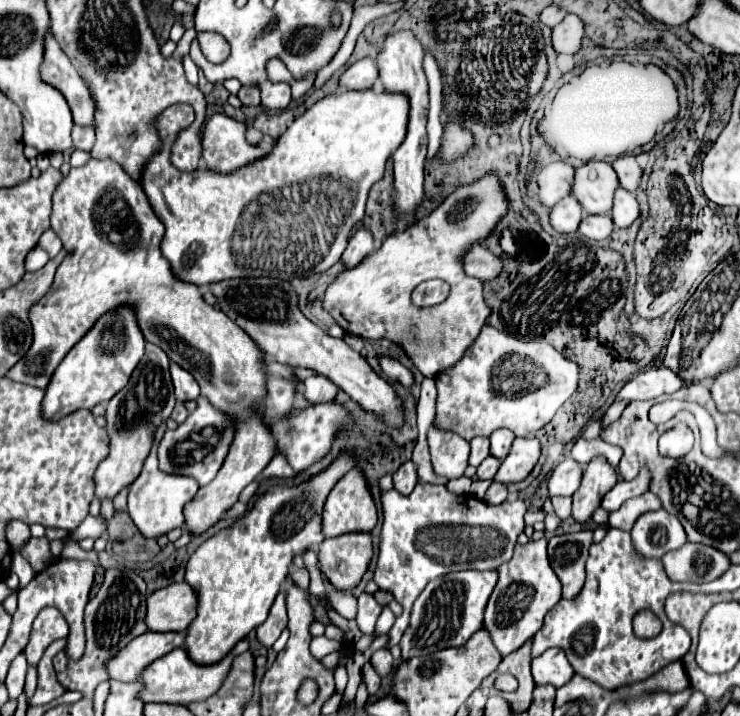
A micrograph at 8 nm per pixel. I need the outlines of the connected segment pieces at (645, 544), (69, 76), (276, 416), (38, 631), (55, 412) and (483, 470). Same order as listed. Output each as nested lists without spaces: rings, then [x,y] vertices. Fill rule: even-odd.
[[[664,509],[648,511],[638,517],[632,531],[632,545],[640,557],[660,559],[664,553],[678,549],[686,543],[686,533],[676,517]]]
[[[50,33],[46,35],[44,47],[42,79],[64,93],[76,125],[94,129],[94,99],[90,97],[90,89],[86,89],[86,83],[78,77],[78,71]]]
[[[268,375],[268,379],[268,397],[264,399],[262,413],[276,437],[278,451],[288,457],[288,463],[294,471],[302,471],[304,467],[312,465],[316,459],[328,453],[334,439],[334,431],[348,421],[348,411],[334,401],[322,405],[308,405],[302,397],[300,383],[290,383],[272,375]]]
[[[54,607],[42,609],[38,613],[38,617],[34,619],[32,635],[24,649],[28,665],[38,665],[46,647],[50,643],[54,643],[56,639],[64,639],[66,635],[68,635],[68,625],[66,625],[66,619],[62,617],[62,613],[58,613],[58,609],[54,609]]]
[[[122,305],[110,313],[104,313],[94,327],[68,351],[54,371],[42,401],[42,413],[56,421],[76,409],[92,409],[102,401],[110,401],[128,383],[134,367],[144,355],[144,345],[146,339],[138,329],[132,305]]]
[[[486,457],[480,465],[478,465],[478,473],[476,473],[476,477],[478,479],[492,479],[494,475],[496,475],[496,471],[498,471],[498,467],[500,467],[500,461],[496,459],[496,457]]]

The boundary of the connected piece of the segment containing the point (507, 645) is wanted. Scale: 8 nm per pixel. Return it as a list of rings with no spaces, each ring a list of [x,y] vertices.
[[[546,539],[516,545],[514,557],[498,567],[498,583],[486,605],[484,629],[490,631],[496,649],[502,655],[508,655],[520,645],[524,645],[524,641],[534,637],[534,633],[542,627],[544,615],[558,603],[558,599],[560,581],[550,569],[550,561],[546,555]]]

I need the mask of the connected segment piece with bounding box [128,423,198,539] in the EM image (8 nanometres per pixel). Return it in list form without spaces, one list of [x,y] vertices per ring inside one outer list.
[[[166,423],[160,425],[160,429],[158,429],[158,433],[156,433],[154,449],[150,451],[150,455],[148,455],[148,459],[146,459],[146,463],[144,463],[144,469],[142,469],[142,473],[140,473],[140,477],[130,485],[130,493],[128,493],[128,515],[132,517],[132,521],[134,521],[134,525],[138,527],[138,531],[140,531],[144,537],[148,537],[148,539],[158,539],[160,535],[166,535],[168,531],[172,531],[172,529],[176,529],[176,527],[184,527],[184,513],[182,513],[182,509],[184,509],[186,503],[190,503],[190,501],[194,499],[194,495],[196,495],[196,491],[198,491],[198,483],[196,483],[194,479],[190,479],[190,477],[166,475],[166,473],[162,473],[162,471],[158,469],[156,445],[158,445],[158,441],[160,441],[160,437],[162,437],[162,433],[164,433],[164,427],[166,427]]]

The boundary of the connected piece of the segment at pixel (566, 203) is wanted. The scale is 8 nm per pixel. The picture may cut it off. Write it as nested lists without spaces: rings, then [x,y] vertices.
[[[564,197],[550,211],[550,223],[560,233],[574,233],[582,221],[582,205],[574,197]]]

